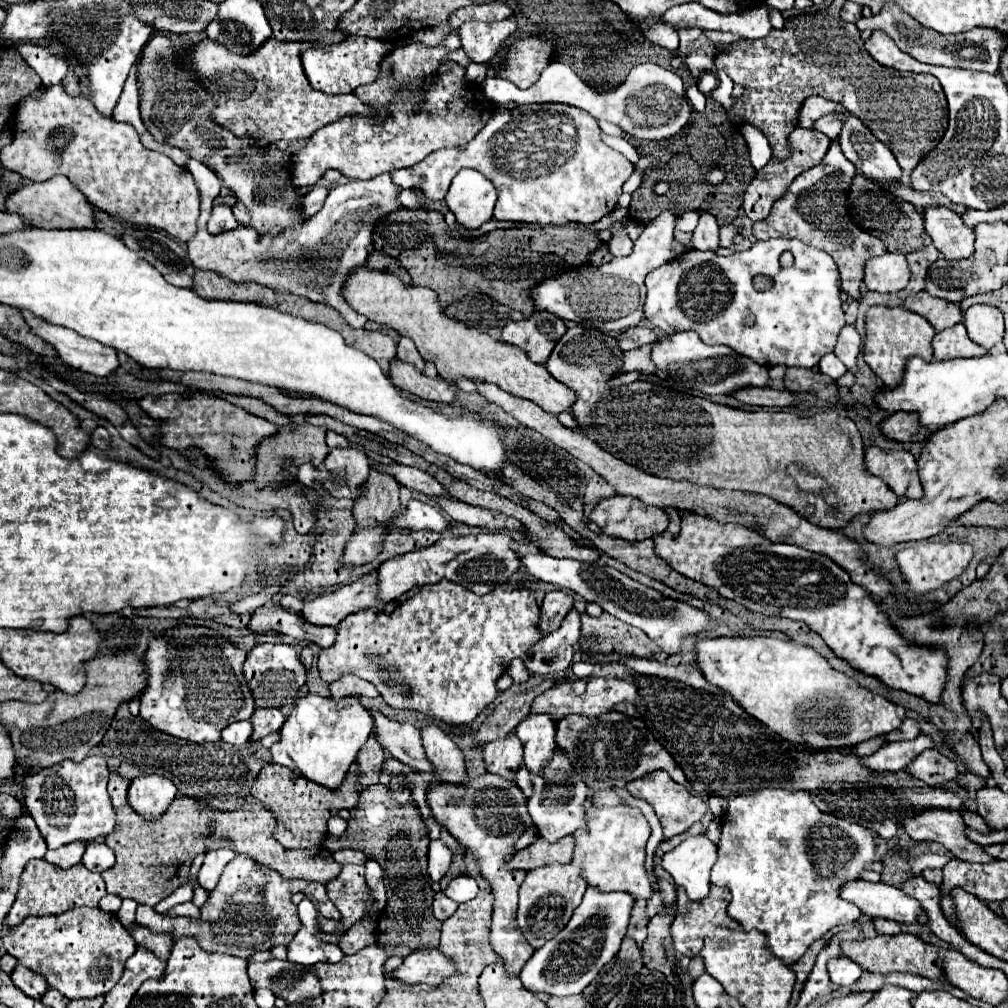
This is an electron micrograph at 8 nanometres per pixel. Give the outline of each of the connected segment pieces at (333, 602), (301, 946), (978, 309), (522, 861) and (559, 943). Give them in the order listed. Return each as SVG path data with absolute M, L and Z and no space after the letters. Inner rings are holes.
M376 572L364 574L356 582L338 588L332 594L318 596L316 600L304 602L302 616L316 626L338 626L346 616L356 614L364 608L378 606Z
M304 898L298 905L297 910L302 928L296 934L296 940L288 946L288 960L304 966L314 965L318 962L338 962L344 954L340 946L324 944L318 940L318 913L314 904Z
M974 304L964 312L964 326L968 330L968 336L988 350L996 346L1004 334L1002 312L986 304Z
M566 836L564 840L550 844L542 838L538 838L534 844L530 844L528 848L516 852L512 856L512 860L508 862L508 868L512 870L534 870L540 868L542 864L568 864L572 860L572 852L574 852L574 838Z
M588 888L582 904L574 910L572 920L562 932L538 948L532 958L524 964L520 980L530 992L542 992L550 996L572 996L580 994L596 974L616 956L622 938L626 936L628 918L632 912L634 900L626 892L600 892Z

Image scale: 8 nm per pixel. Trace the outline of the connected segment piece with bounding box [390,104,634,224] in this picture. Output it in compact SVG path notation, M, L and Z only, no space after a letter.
M528 104L514 110L498 108L484 130L472 142L468 142L468 146L432 152L422 162L390 172L390 176L392 182L396 182L396 186L400 188L420 190L430 200L442 200L452 178L462 168L478 170L494 184L498 194L494 208L496 220L512 220L524 224L594 224L616 208L616 202L622 194L622 184L634 172L634 164L628 158L608 148L600 140L600 126L588 112L564 104Z

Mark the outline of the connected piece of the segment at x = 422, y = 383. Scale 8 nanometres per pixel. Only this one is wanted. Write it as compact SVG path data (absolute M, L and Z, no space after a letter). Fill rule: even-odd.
M398 358L392 360L392 382L422 398L422 400L430 400L430 402L442 402L442 404L452 404L458 400L458 388L454 384L444 382L442 378L428 378L424 374L420 374L412 364L402 362Z

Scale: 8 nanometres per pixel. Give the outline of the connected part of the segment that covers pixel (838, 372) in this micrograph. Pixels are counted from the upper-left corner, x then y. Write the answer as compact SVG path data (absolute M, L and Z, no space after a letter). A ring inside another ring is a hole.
M828 352L822 360L820 360L820 370L830 376L832 380L838 380L844 372L846 372L846 366L838 360L838 356L834 352Z

